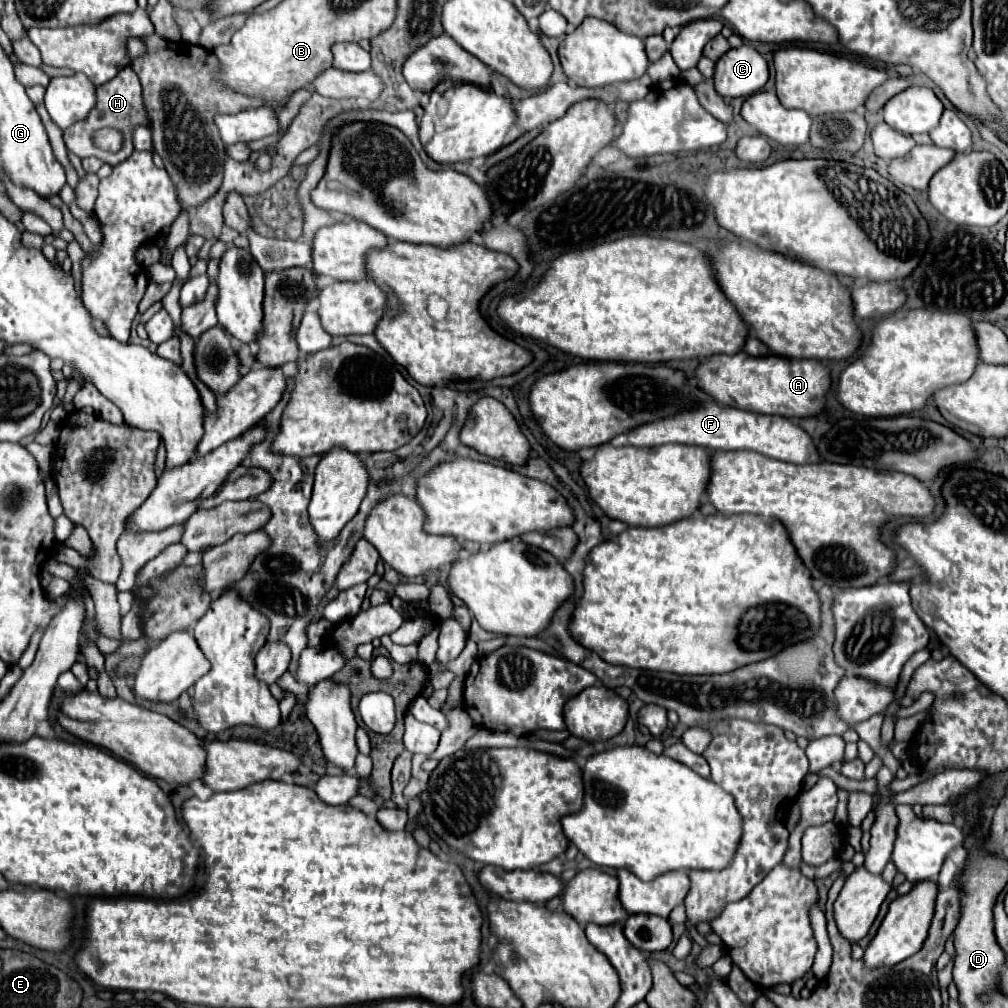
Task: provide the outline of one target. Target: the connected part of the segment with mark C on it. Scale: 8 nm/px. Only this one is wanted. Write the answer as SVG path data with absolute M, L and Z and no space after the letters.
M751 45L729 49L715 65L715 89L723 97L749 97L763 89L769 79L769 65Z

